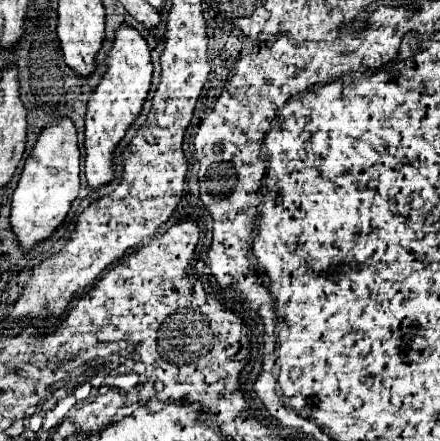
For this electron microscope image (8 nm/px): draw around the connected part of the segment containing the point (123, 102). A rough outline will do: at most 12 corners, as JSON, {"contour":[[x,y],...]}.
{"contour":[[123,24],[85,116],[85,176],[115,178],[113,152],[143,112],[153,64]]}

